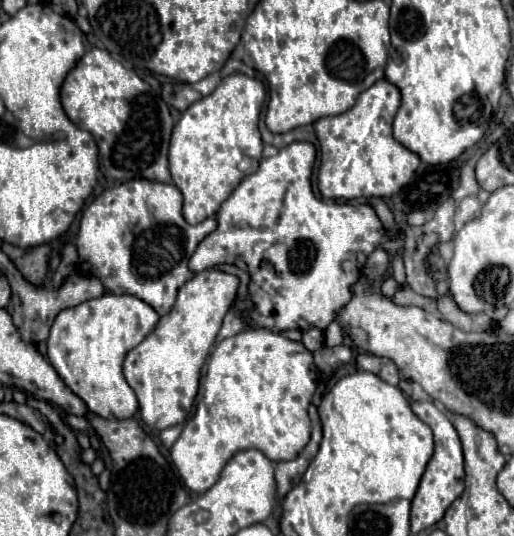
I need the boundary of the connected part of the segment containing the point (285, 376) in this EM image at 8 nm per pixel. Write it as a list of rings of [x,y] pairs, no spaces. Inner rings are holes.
[[[250,328],[236,336],[224,338],[210,354],[208,370],[196,397],[195,414],[186,422],[180,438],[170,448],[170,458],[176,464],[184,484],[192,492],[206,492],[220,476],[224,464],[240,450],[256,448],[272,462],[294,460],[310,440],[308,404],[316,392],[316,366],[304,344],[294,342],[268,328]]]

